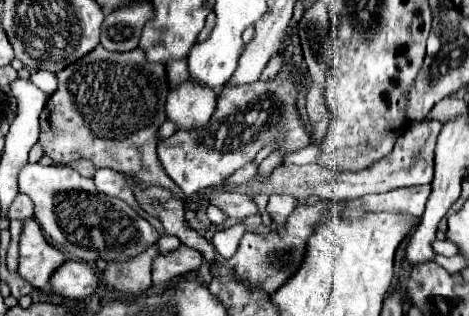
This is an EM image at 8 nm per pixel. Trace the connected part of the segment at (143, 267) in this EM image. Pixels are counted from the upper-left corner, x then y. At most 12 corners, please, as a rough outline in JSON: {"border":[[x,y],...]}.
{"border":[[152,244],[122,264],[108,264],[108,288],[140,294],[152,284],[150,266],[158,256]]}

